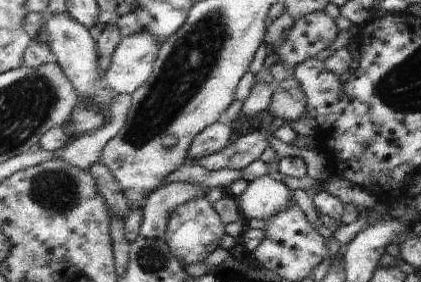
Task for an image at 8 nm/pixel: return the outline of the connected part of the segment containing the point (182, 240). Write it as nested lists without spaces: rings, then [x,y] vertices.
[[[207,197],[191,199],[183,206],[179,206],[171,216],[165,242],[182,265],[203,262],[213,250],[221,246],[221,238],[225,236],[224,221]]]

